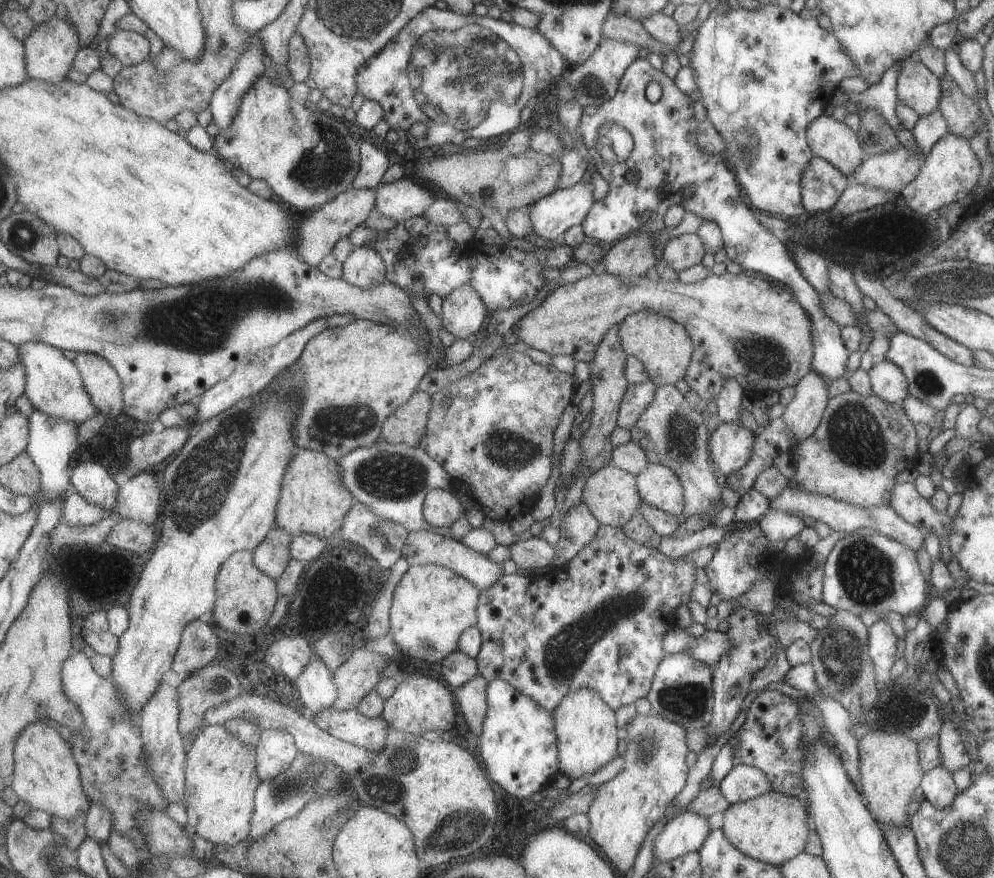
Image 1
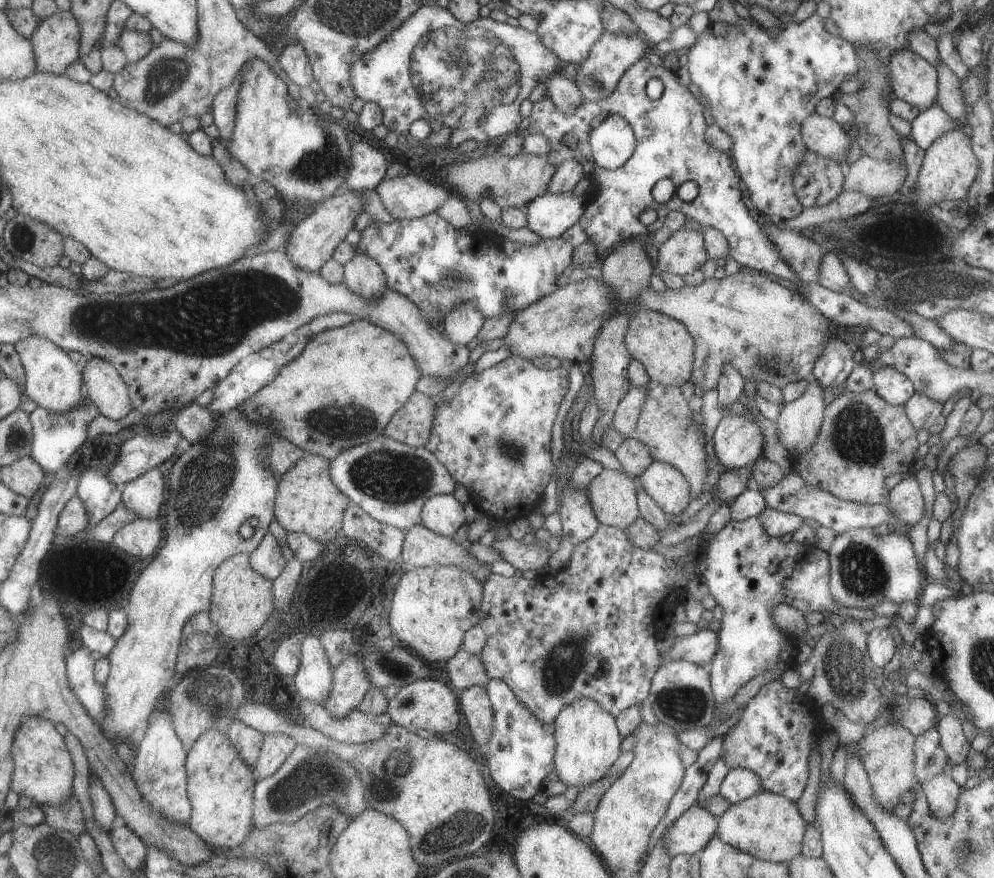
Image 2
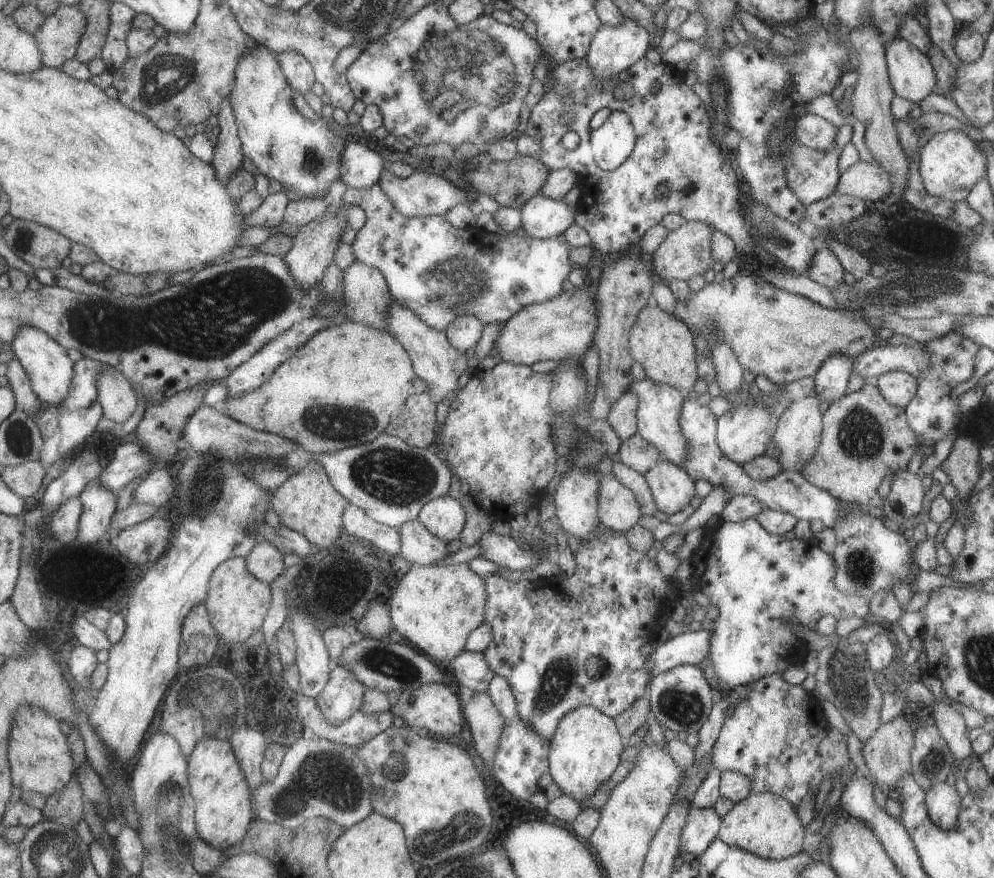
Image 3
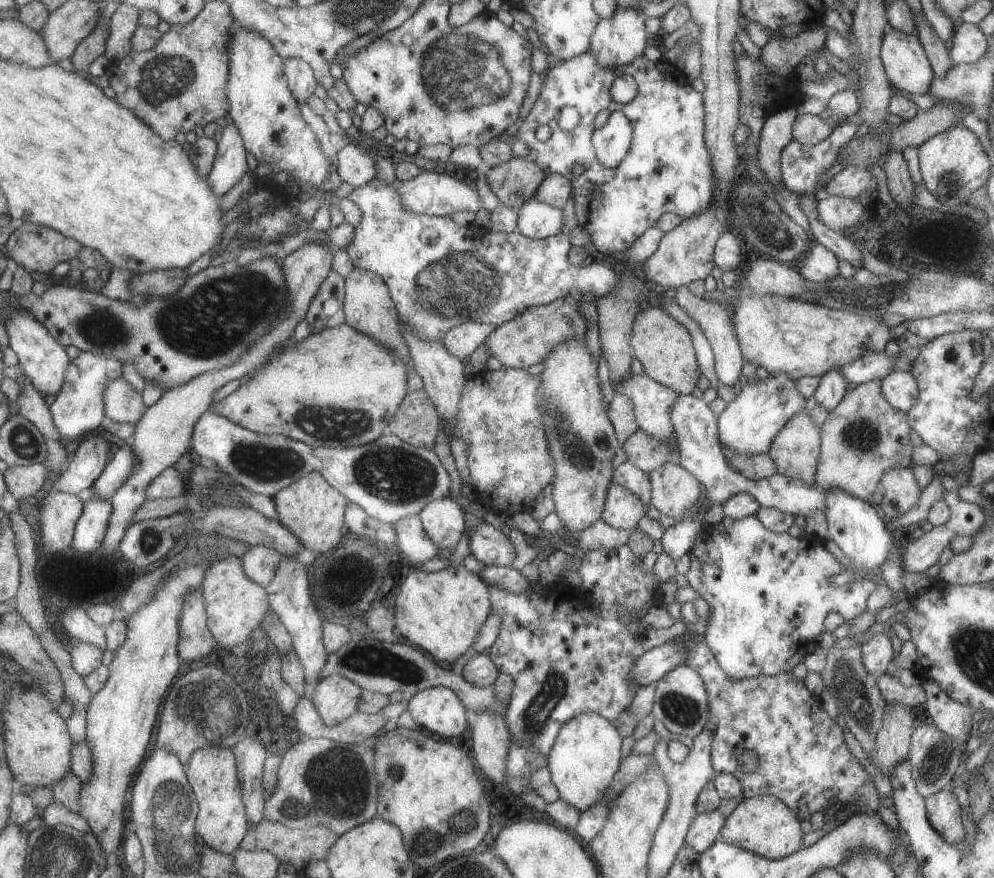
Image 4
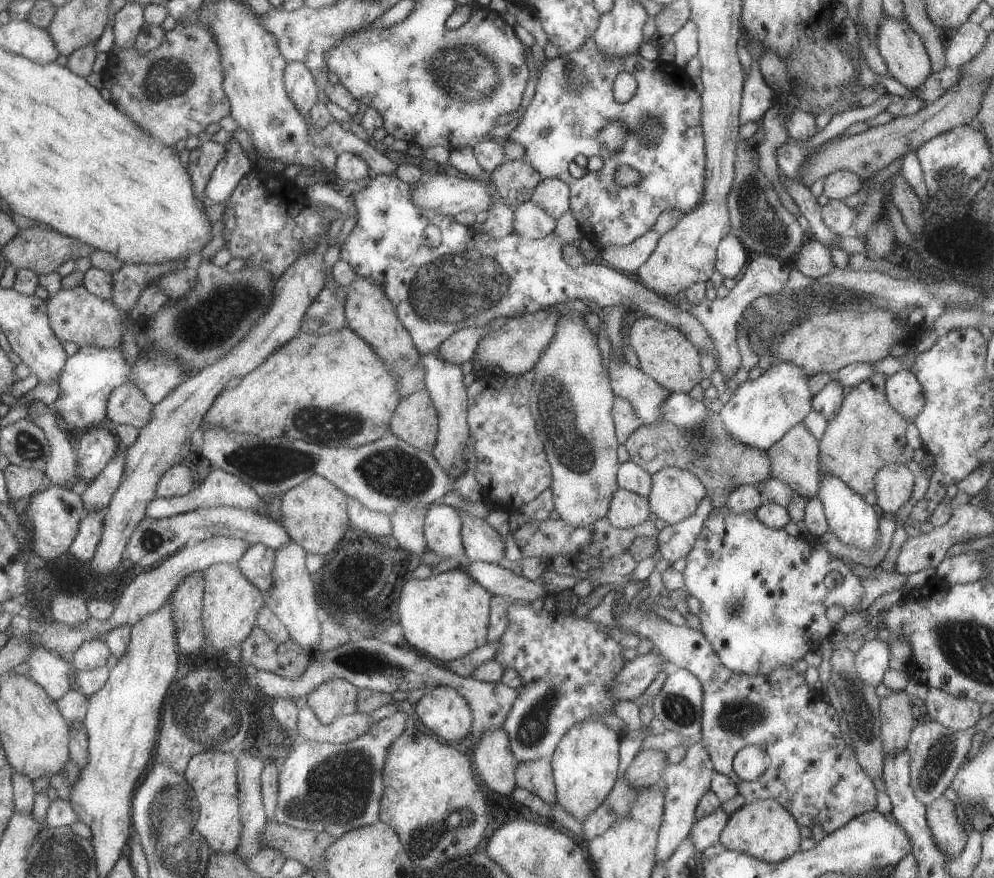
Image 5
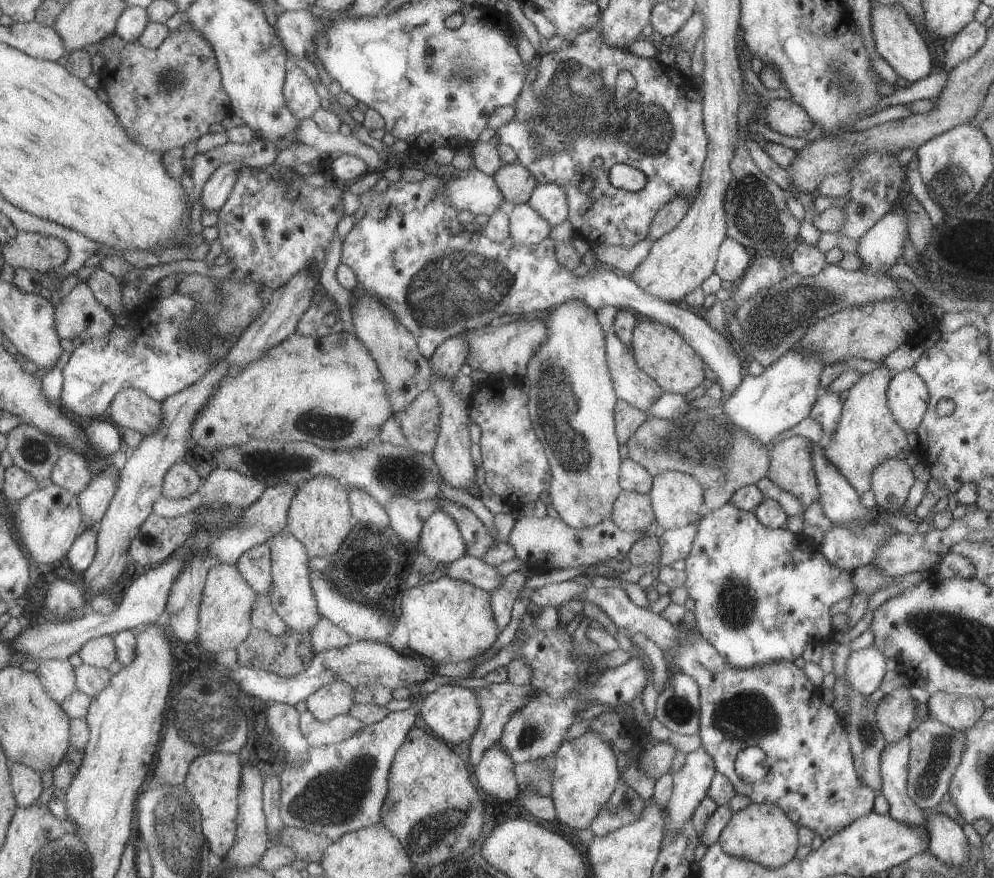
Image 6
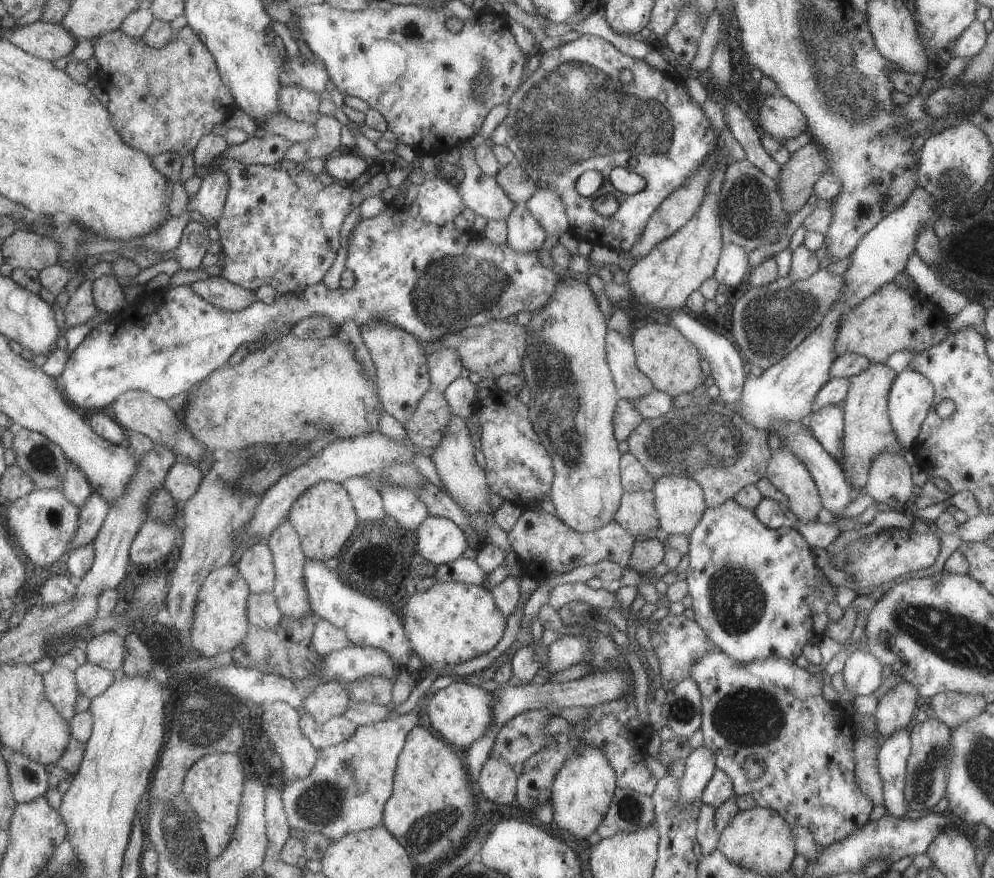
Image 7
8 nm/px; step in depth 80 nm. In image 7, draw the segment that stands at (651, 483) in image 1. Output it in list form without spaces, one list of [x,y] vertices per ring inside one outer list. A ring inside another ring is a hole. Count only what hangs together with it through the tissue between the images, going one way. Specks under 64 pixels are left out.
[[[662,476],[651,491],[659,528],[669,535],[688,535],[707,507],[702,488],[689,477]]]

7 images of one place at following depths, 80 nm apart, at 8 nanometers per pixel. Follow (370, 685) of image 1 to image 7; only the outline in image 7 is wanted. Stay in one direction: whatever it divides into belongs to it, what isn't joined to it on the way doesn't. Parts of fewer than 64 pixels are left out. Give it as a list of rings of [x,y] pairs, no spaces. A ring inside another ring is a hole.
[[[337,681],[317,683],[304,698],[305,712],[317,723],[342,715],[349,702],[345,685]]]

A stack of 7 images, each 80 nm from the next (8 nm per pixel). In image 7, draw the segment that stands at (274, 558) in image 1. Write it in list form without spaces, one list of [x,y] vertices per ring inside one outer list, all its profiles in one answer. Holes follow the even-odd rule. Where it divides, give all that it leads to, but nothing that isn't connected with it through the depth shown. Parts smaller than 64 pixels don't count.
[[[265,542],[247,548],[234,566],[247,583],[251,593],[271,593],[274,590],[272,554]]]

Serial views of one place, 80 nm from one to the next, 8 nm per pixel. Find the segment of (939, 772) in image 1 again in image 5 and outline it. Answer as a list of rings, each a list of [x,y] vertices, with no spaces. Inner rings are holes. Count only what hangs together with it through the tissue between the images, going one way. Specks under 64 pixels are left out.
[[[943,796],[936,798],[926,806],[925,819],[935,846],[947,859],[957,858],[967,837],[957,822],[953,804]]]

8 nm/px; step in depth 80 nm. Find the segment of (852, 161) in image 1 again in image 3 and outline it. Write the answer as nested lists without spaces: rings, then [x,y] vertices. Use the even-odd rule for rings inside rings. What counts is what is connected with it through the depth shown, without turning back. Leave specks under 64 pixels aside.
[[[805,113],[795,120],[793,134],[797,143],[813,150],[829,150],[835,142],[837,126],[823,118]]]

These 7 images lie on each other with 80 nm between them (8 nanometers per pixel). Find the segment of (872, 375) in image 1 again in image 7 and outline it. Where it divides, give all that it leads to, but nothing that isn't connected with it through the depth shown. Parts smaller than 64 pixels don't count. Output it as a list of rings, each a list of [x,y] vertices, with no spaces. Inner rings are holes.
[[[911,368],[896,373],[888,394],[888,417],[905,452],[912,450],[918,438],[933,395],[933,385],[925,375]]]

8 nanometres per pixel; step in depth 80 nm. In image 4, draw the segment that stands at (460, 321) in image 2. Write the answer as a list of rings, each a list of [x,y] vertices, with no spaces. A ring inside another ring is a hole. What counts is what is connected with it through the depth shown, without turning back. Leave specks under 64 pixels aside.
[[[465,320],[457,326],[453,326],[448,332],[445,332],[442,342],[445,350],[459,360],[468,360],[469,356],[491,332],[494,327],[491,324]]]

